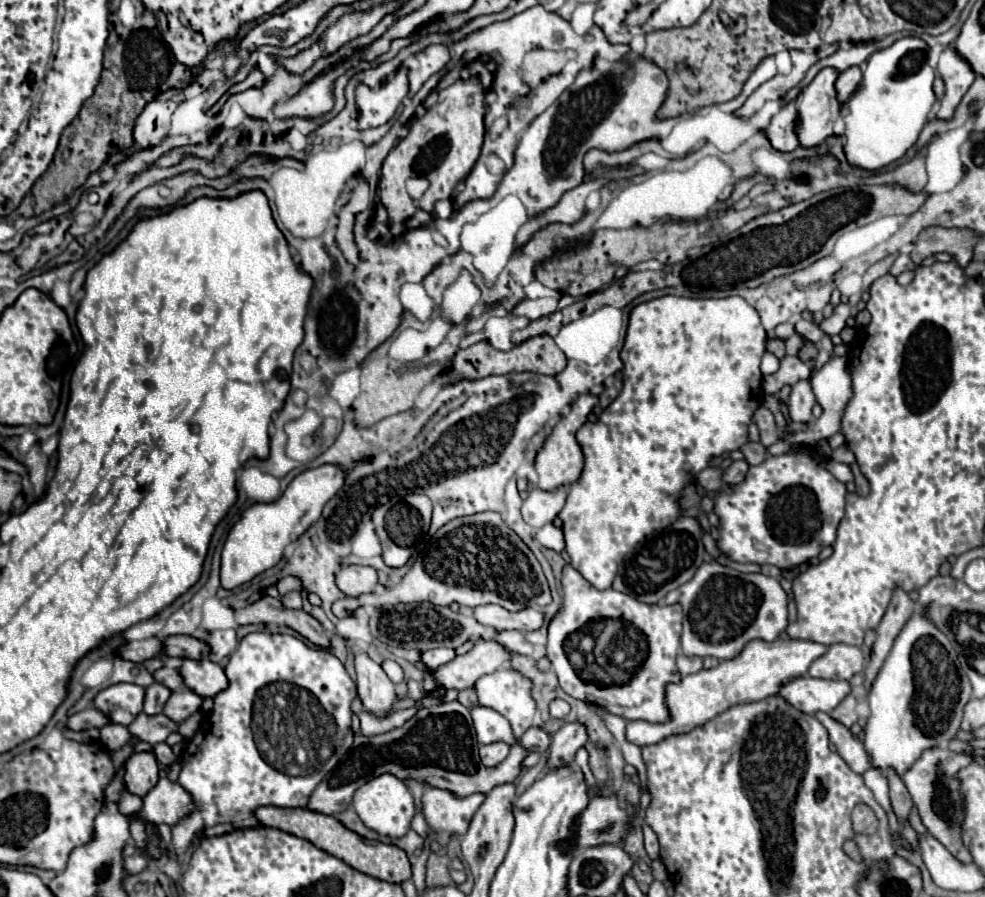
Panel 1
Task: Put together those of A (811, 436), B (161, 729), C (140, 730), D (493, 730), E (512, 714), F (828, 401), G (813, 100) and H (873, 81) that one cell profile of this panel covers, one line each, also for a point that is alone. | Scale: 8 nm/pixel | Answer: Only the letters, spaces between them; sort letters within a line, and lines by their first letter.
A F
B C
D
E
G
H

